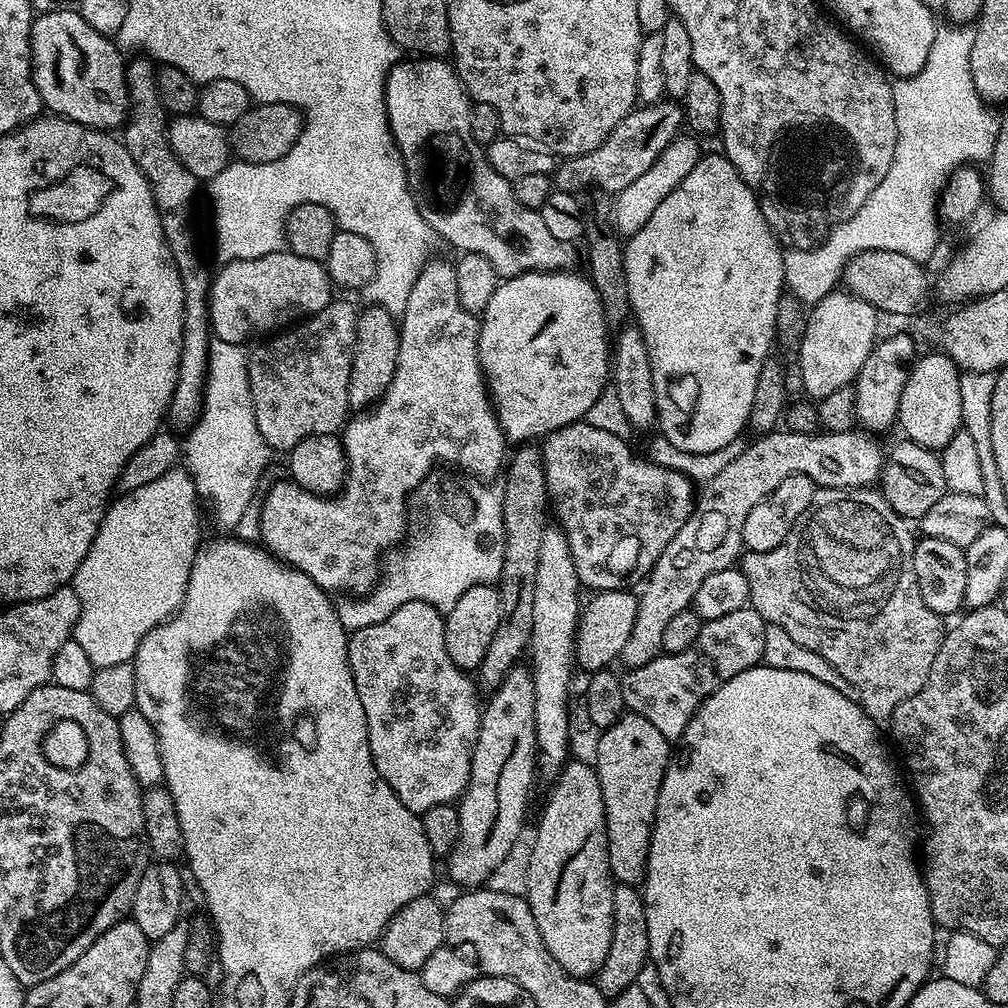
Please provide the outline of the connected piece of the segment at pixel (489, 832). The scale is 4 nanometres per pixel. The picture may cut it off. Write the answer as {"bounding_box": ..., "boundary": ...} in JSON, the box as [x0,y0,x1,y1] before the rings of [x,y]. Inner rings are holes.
{"bounding_box":[446,666,538,890],"boundary":[[[517,666],[506,674],[501,684],[495,685],[493,694],[480,713],[480,733],[472,755],[472,773],[468,789],[458,801],[460,809],[460,837],[446,857],[447,875],[468,890],[487,885],[500,868],[500,863],[512,852],[520,831],[524,828],[524,815],[528,812],[528,795],[532,792],[532,775],[538,772],[536,731],[534,730],[534,682],[531,671]]]}

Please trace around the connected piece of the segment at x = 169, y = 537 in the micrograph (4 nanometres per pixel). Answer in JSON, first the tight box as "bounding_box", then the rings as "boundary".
{"bounding_box":[70,466,202,670],"boundary":[[[183,466],[171,468],[162,474],[162,478],[156,478],[146,486],[138,486],[138,490],[117,495],[109,503],[98,534],[90,550],[86,550],[86,558],[82,558],[70,585],[78,594],[80,603],[74,639],[82,650],[86,650],[97,670],[129,663],[135,657],[142,638],[180,611],[194,558],[202,547],[200,507],[202,504],[196,494],[196,484]]]}

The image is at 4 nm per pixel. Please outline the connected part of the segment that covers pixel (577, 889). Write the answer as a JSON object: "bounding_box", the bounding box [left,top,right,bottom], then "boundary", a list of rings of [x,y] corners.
{"bounding_box":[526,758,614,977],"boundary":[[[576,758],[569,759],[554,778],[556,784],[544,809],[540,812],[540,825],[536,828],[536,841],[532,844],[532,853],[528,856],[528,892],[526,899],[538,922],[542,942],[546,950],[572,976],[595,977],[602,962],[606,962],[606,953],[610,951],[612,937],[612,915],[614,902],[612,889],[614,881],[608,861],[608,839],[606,838],[606,814],[600,783],[596,769],[591,763],[583,764]]]}

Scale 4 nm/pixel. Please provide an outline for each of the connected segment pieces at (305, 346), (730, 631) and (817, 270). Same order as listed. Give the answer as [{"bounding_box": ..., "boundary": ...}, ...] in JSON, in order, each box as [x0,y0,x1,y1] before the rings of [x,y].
[{"bounding_box":[248,298,358,454],"boundary":[[[336,298],[325,308],[318,310],[318,314],[273,335],[265,348],[251,349],[248,357],[248,381],[252,391],[254,414],[258,418],[258,430],[262,430],[262,438],[266,438],[269,449],[276,451],[277,448],[281,454],[287,454],[294,446],[298,446],[298,442],[311,436],[331,436],[339,433],[348,423],[350,370],[356,345],[357,315],[358,308]]]},{"bounding_box":[622,607,766,742],"boundary":[[[751,607],[726,614],[715,622],[705,622],[694,646],[678,654],[662,654],[641,668],[630,668],[622,676],[622,698],[628,712],[646,718],[670,742],[679,741],[690,718],[718,686],[730,682],[734,674],[757,667],[763,661],[762,642],[766,621]]]},{"bounding_box":[785,26,1000,306],"boundary":[[[968,26],[947,27],[937,31],[924,69],[916,76],[906,76],[892,84],[896,145],[894,162],[890,170],[886,170],[886,178],[870,190],[866,202],[858,206],[856,213],[834,228],[822,243],[811,250],[792,250],[785,255],[785,289],[806,306],[816,304],[833,291],[843,277],[844,265],[860,252],[906,254],[906,258],[914,258],[914,262],[927,265],[928,259],[936,252],[936,239],[940,236],[940,228],[936,225],[938,201],[949,176],[958,168],[980,166],[992,159],[994,142],[1000,133],[1000,121],[997,113],[992,113],[988,109],[991,107],[978,94],[970,74],[970,46],[974,46],[974,31]]]}]

